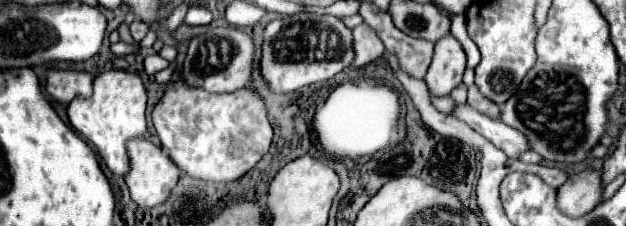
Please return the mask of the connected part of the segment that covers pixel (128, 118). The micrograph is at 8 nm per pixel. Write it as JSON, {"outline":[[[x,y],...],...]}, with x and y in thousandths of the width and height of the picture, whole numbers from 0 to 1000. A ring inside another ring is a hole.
{"outline":[[[173,314],[150,350],[150,412],[144,438],[118,438],[109,465],[109,535],[121,588],[153,650],[169,739],[185,783],[208,765],[208,695],[201,633],[211,606],[227,606],[233,580],[233,394],[227,350],[204,314]]]}

